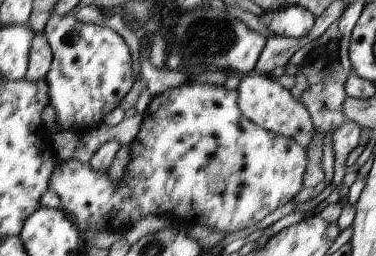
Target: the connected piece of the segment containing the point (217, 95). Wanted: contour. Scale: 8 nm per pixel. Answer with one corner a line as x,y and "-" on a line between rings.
191,81
152,97
143,115
141,130
131,143
130,161
119,185
107,182
109,178
108,171
106,174
100,174
97,169
92,167
90,162
79,162
79,160
73,158
60,159
59,164
55,165
53,175
50,176
49,190
60,198
60,208
65,212
71,213
71,216
75,219
75,224
78,224
78,227
83,231
111,231
126,234
131,225
149,216
149,214
153,214
157,216
173,216
174,219
181,220
181,223
186,228
205,225
228,234
238,230
245,230
245,228
261,222
267,214
271,214
281,204
287,204
287,202
291,201
302,189
303,173
305,172
307,159
305,150
303,150
303,146
298,141
293,140
291,137
269,132
244,117
238,107
238,92
236,90
229,91
221,85
201,85

